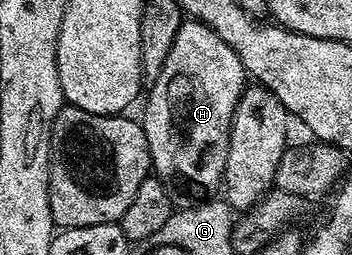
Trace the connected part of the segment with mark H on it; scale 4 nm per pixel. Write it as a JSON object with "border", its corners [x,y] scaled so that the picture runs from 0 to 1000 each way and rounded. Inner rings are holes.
{"border":[[[523,82],[520,106],[469,220],[469,251],[440,322],[426,325],[418,369],[418,420],[406,431],[401,490],[423,549],[429,663],[438,694],[474,725],[489,765],[531,776],[520,784],[577,784],[611,741],[625,741],[639,627],[651,596],[651,518],[668,416],[696,349],[696,278],[673,204],[616,141],[580,86]]]}

